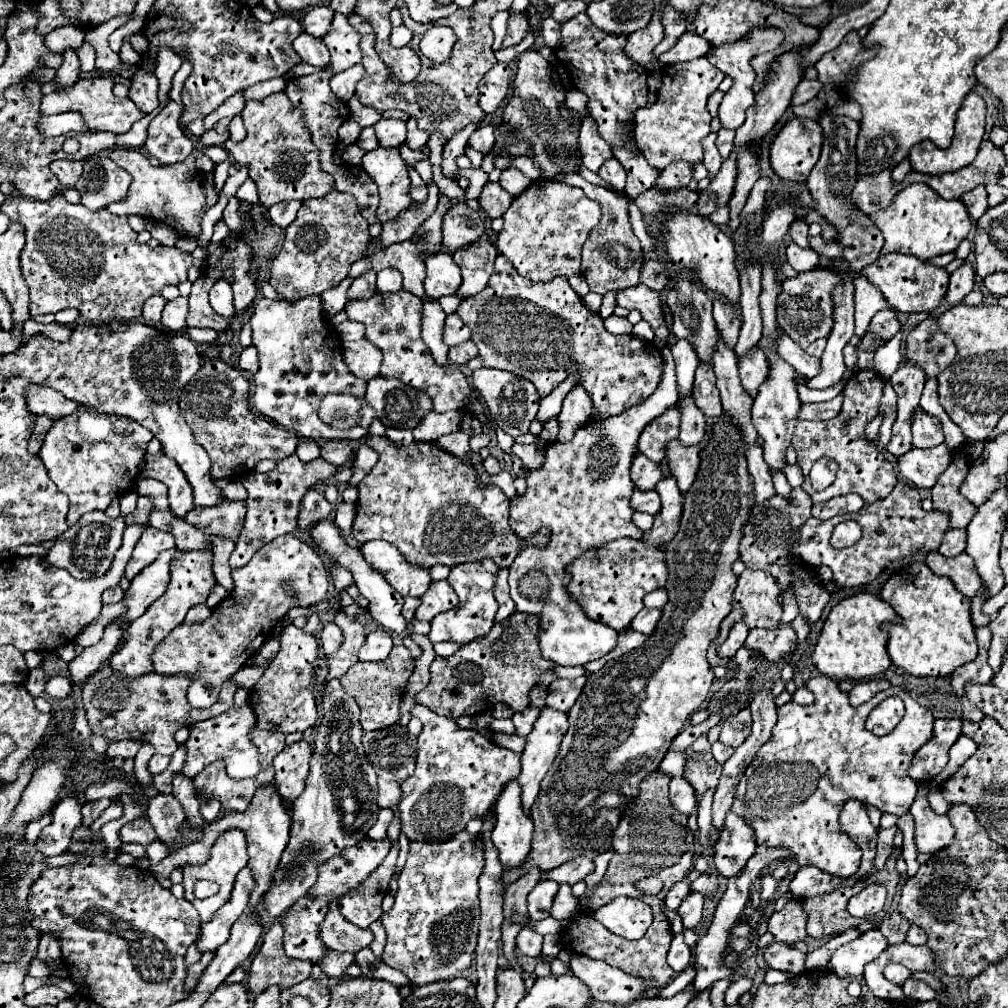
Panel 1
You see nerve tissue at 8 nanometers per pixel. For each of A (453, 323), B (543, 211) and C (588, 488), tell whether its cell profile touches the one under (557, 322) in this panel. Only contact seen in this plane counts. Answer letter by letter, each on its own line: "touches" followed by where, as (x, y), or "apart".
A: touches (464, 323)
B: touches (525, 275)
C: touches (642, 400)

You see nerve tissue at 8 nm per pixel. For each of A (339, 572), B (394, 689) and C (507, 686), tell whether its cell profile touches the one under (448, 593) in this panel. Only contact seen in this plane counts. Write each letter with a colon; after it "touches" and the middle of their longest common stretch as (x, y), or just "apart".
A: apart
B: apart
C: apart

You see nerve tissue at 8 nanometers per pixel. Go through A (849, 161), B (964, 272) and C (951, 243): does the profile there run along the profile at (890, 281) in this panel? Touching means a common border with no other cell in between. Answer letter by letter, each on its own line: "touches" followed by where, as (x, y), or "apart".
A: touches (868, 264)
B: touches (947, 287)
C: touches (904, 254)

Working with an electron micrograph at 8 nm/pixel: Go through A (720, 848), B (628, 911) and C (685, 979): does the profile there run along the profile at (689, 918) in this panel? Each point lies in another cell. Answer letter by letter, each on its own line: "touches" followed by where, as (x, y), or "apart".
A: apart
B: apart
C: apart

